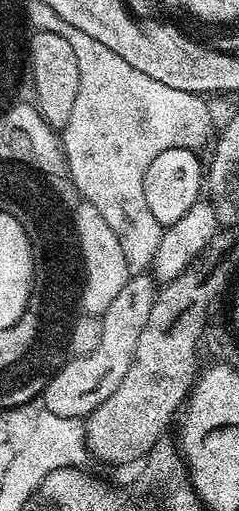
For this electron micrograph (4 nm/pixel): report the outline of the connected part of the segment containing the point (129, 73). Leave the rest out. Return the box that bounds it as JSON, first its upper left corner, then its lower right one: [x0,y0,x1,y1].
[43,17,212,274]

